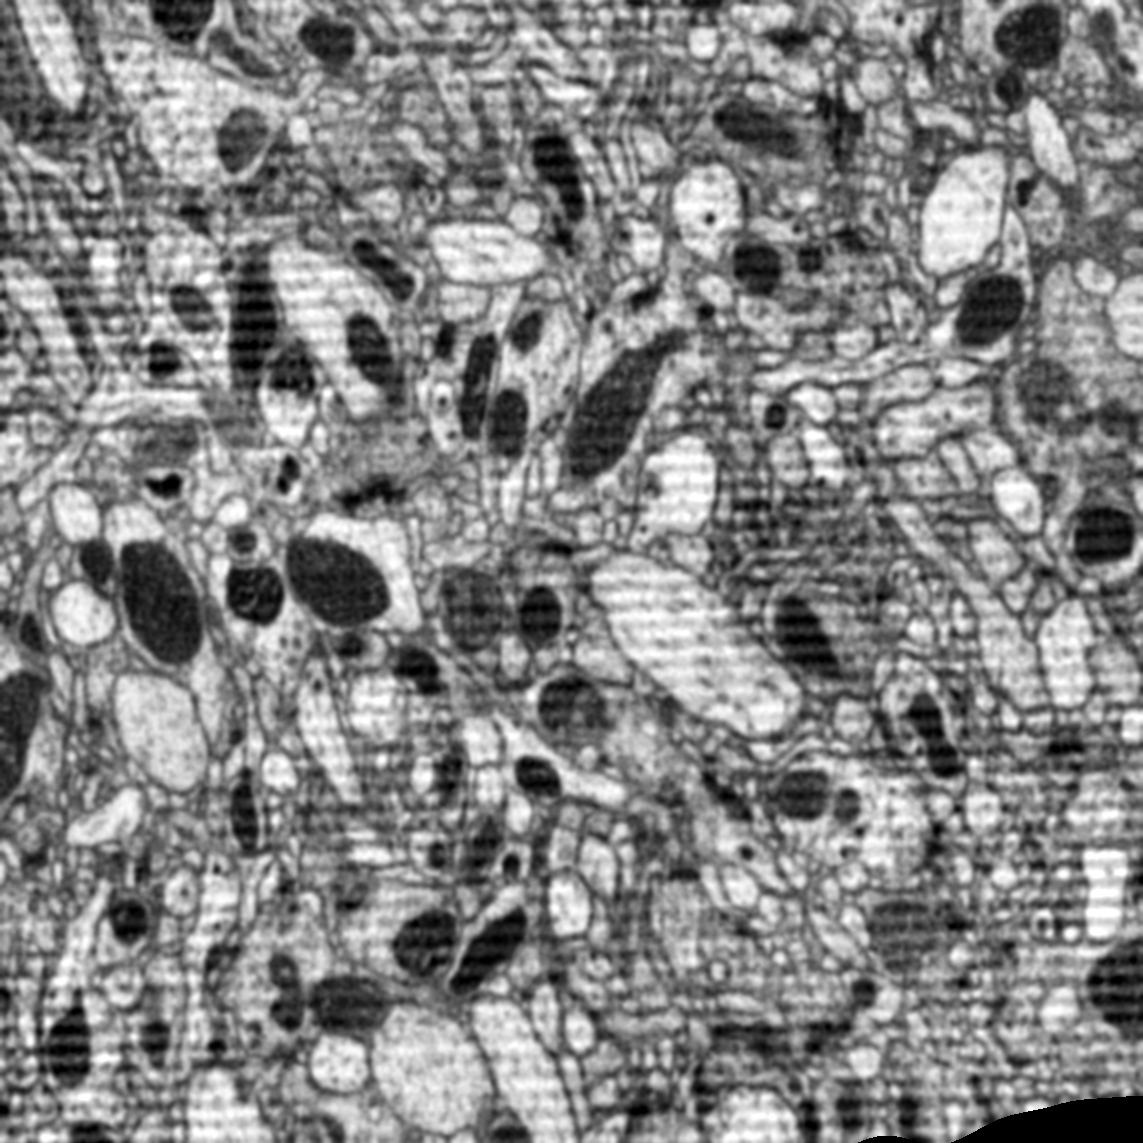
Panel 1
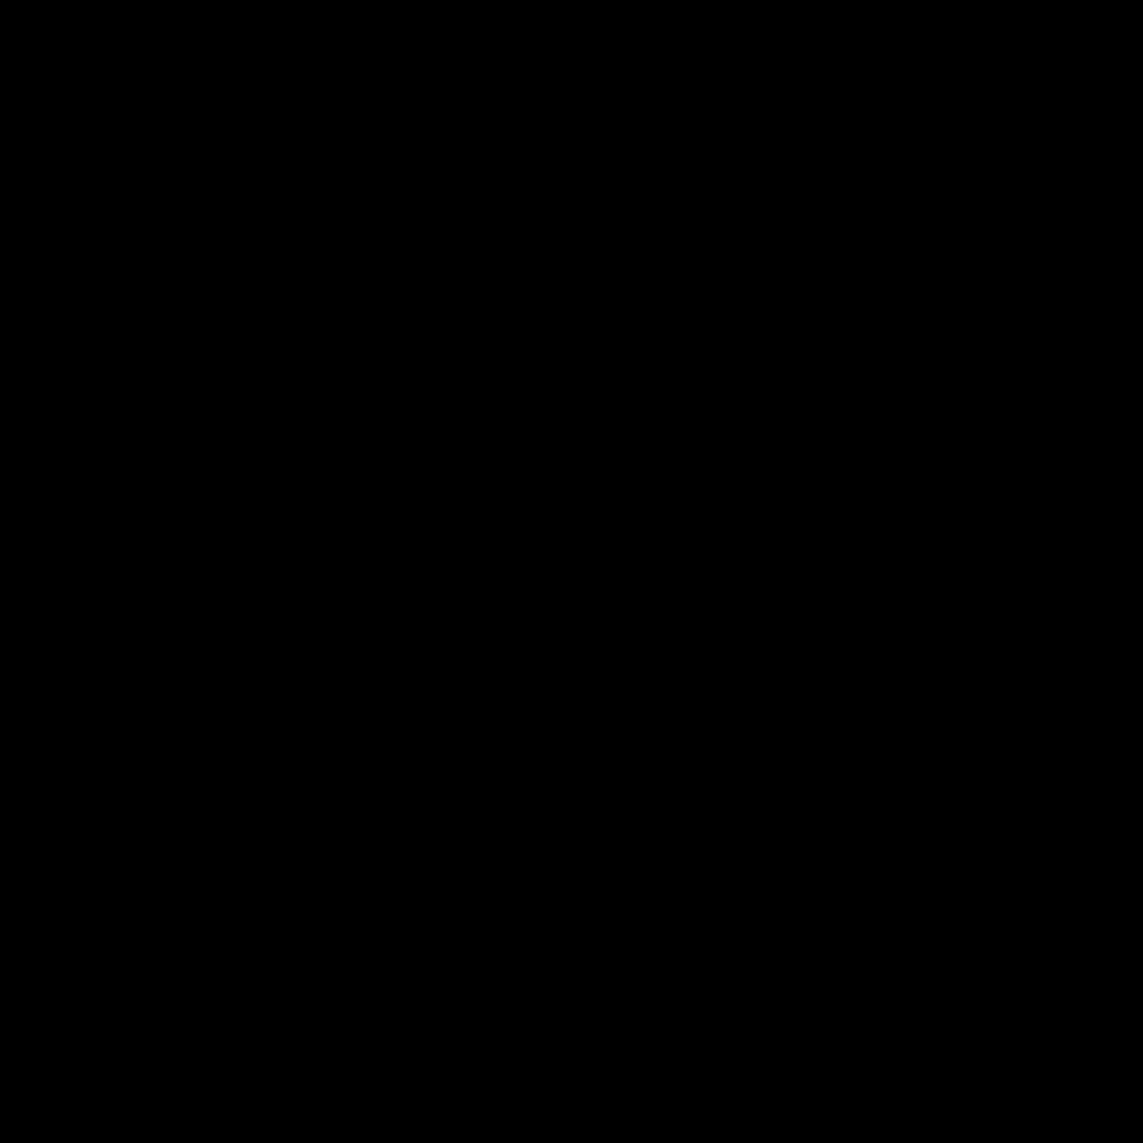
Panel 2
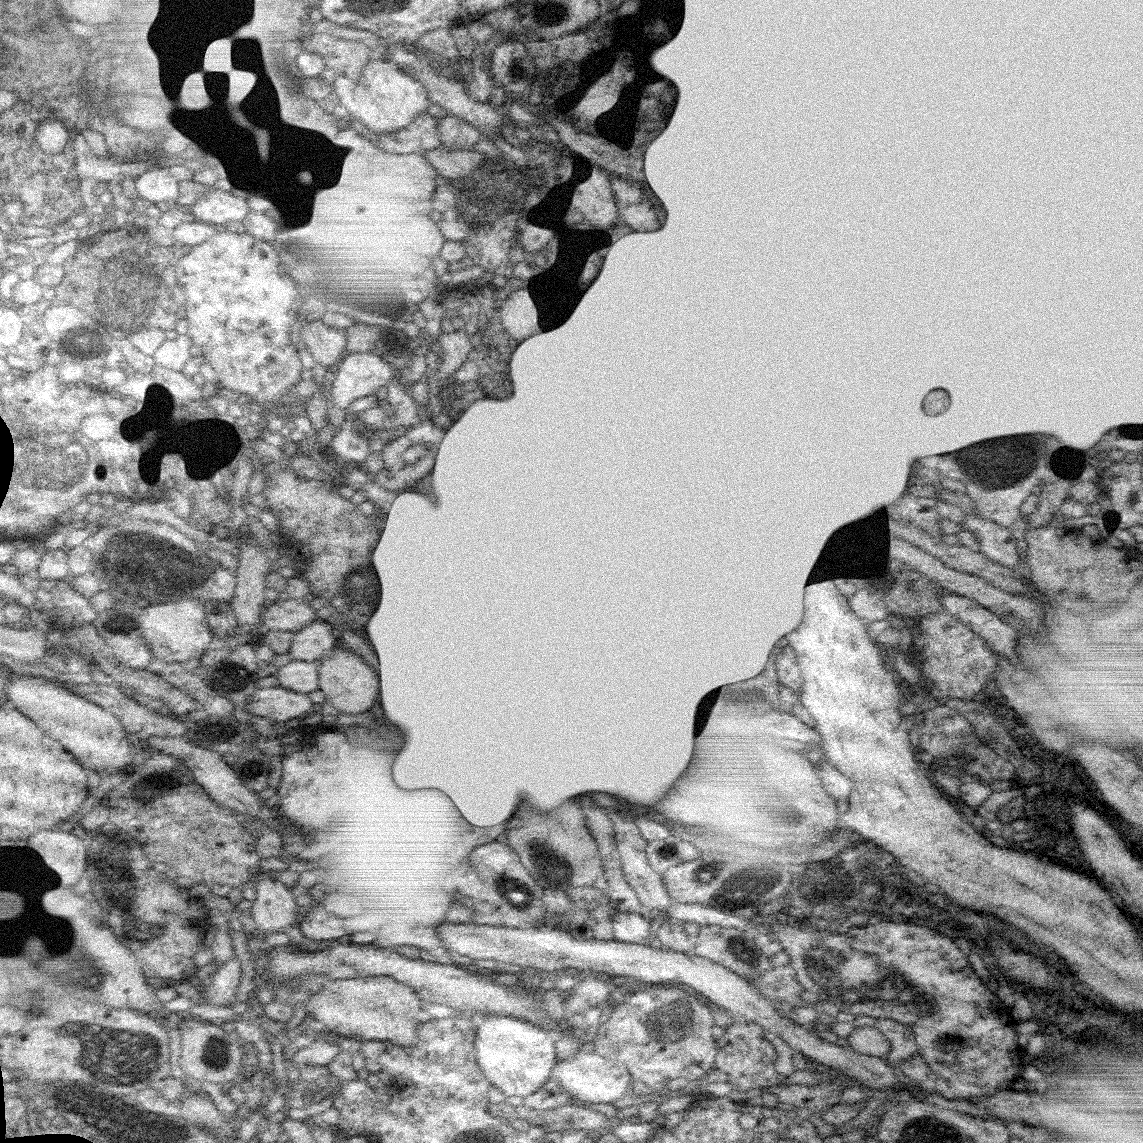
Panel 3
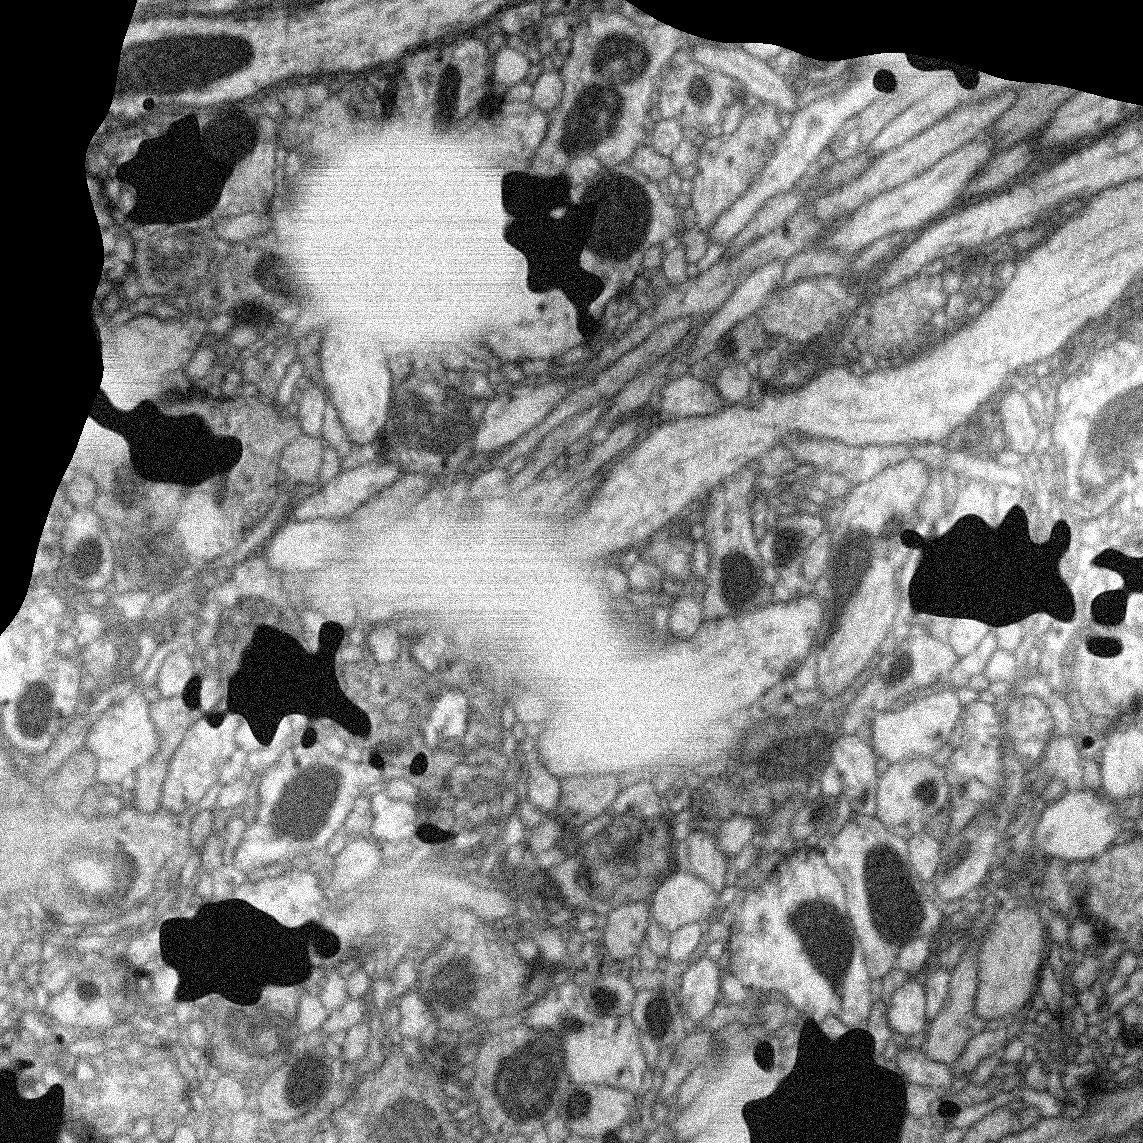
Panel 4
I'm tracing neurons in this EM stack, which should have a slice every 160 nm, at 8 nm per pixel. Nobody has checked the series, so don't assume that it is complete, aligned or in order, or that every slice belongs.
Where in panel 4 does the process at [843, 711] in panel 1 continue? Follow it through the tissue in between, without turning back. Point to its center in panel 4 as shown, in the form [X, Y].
[360, 858]

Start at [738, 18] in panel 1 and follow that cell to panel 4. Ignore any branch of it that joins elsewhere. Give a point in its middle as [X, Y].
[507, 131]

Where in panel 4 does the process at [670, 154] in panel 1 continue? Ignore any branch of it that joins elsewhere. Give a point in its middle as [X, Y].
[812, 128]

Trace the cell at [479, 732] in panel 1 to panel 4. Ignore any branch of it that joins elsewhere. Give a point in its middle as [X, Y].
[684, 898]

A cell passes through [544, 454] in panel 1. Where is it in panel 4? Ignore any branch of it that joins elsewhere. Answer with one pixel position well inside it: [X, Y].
[686, 615]

